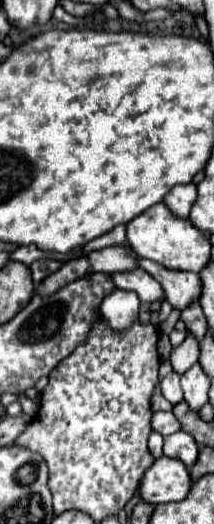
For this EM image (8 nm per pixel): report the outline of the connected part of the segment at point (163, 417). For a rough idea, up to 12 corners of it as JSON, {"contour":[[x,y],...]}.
{"contour":[[171,411],[151,417],[151,427],[161,435],[179,431],[179,421]]}

